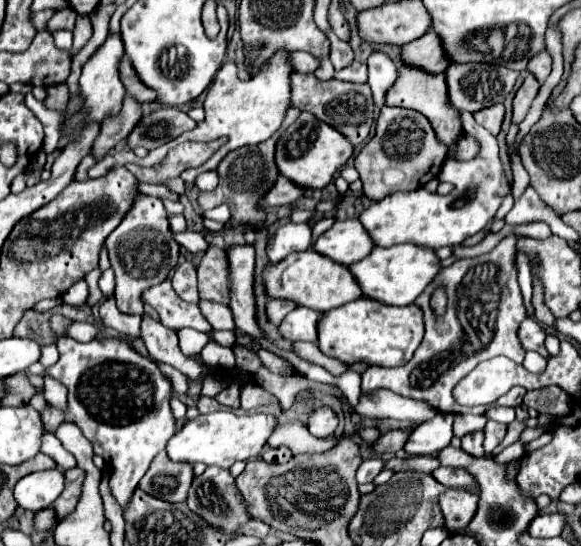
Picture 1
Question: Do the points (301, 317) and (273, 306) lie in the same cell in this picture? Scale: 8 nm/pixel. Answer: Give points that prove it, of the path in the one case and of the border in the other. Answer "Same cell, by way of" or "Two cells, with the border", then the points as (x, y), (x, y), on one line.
Two cells, with the border (279, 326), (280, 322), (283, 322), (283, 319), (291, 311), (294, 311), (297, 307), (300, 306)

